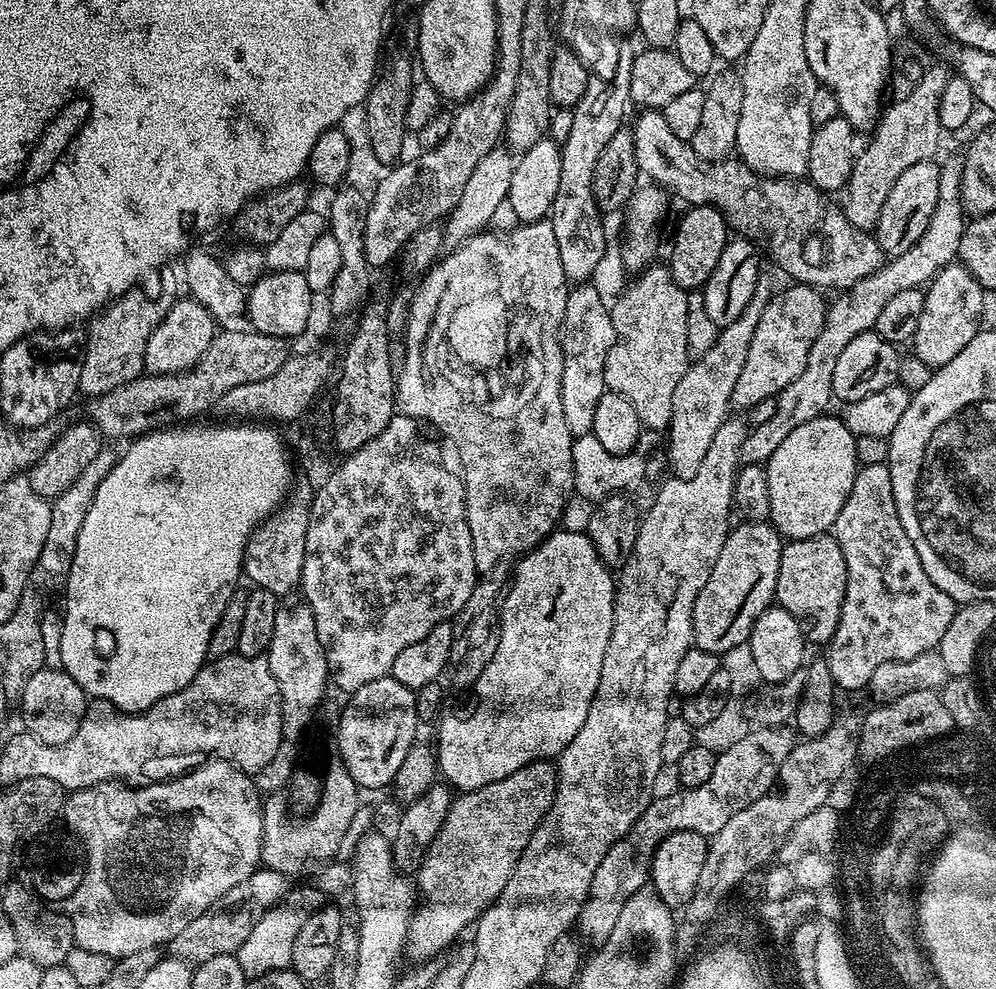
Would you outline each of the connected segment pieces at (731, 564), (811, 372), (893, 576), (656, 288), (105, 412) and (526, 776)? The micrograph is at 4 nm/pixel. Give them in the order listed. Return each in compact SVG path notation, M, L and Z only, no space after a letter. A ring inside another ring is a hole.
M747 522L740 523L741 525L736 528L733 527L728 534L727 539L724 540L722 550L719 551L718 558L715 560L714 566L711 568L710 578L707 580L705 586L699 591L698 598L694 602L694 610L691 612L691 628L693 645L704 650L706 653L714 653L722 656L730 650L730 648L747 641L751 637L753 626L756 624L756 620L765 611L769 604L775 599L777 578L778 578L778 567L781 565L781 550L784 545L783 537L771 523L767 524L750 524Z
M868 288L868 292L860 292L860 296L845 295L833 306L829 312L823 313L824 328L814 338L810 346L810 354L806 358L806 367L790 386L786 386L780 395L775 397L776 405L774 414L770 414L767 422L762 422L762 426L752 428L747 438L741 442L738 460L741 465L759 464L763 465L768 457L782 446L782 442L790 434L790 430L798 430L806 422L810 422L815 416L821 415L828 404L828 400L833 399L832 379L834 378L834 362L846 346L858 334L870 332L875 329L878 314L882 314L882 306L888 298L888 292L884 288Z
M887 464L863 466L857 471L854 486L850 486L850 494L836 519L834 535L838 546L842 546L842 558L846 558L848 581L838 630L827 645L826 659L832 683L837 689L856 692L859 688L860 691L867 689L870 674L874 674L875 668L882 666L882 662L910 660L918 658L923 652L939 649L942 634L946 634L958 604L950 598L950 594L938 590L938 586L930 582L930 574L926 574L918 558L918 550L914 550L914 542L910 542L898 518Z
M653 278L641 289L638 295L635 297L634 305L636 309L633 310L632 316L620 316L624 314L613 315L612 321L616 327L616 341L614 346L610 350L610 354L606 360L606 374L604 375L604 382L607 391L614 394L622 394L622 398L626 398L626 402L630 402L630 406L634 406L634 411L638 414L641 425L645 429L648 428L652 432L663 433L667 429L670 418L672 417L672 411L674 410L674 390L678 387L678 382L682 382L682 378L686 374L688 365L690 363L690 357L688 354L688 347L686 346L686 318L688 317L688 300L683 296L679 296L674 290L668 288L667 283L663 279Z
M255 330L217 331L206 354L202 354L195 367L178 376L145 374L126 386L118 386L118 390L93 396L87 401L87 419L100 431L101 437L124 441L163 429L171 425L168 424L171 420L192 420L211 408L213 411L219 405L222 394L230 394L234 386L270 378L270 374L276 373L290 359L290 351L284 344L287 343L281 337L267 336Z
M536 760L498 782L490 782L490 786L475 788L473 792L461 791L453 799L414 876L424 901L417 906L416 913L413 911L408 917L406 952L417 956L417 961L427 962L439 957L440 951L451 949L463 937L460 935L464 928L471 929L475 925L482 913L496 901L498 894L506 890L506 882L510 882L510 874L516 869L522 850L526 850L526 842L530 842L540 819L550 810L555 793L555 767L547 760Z

